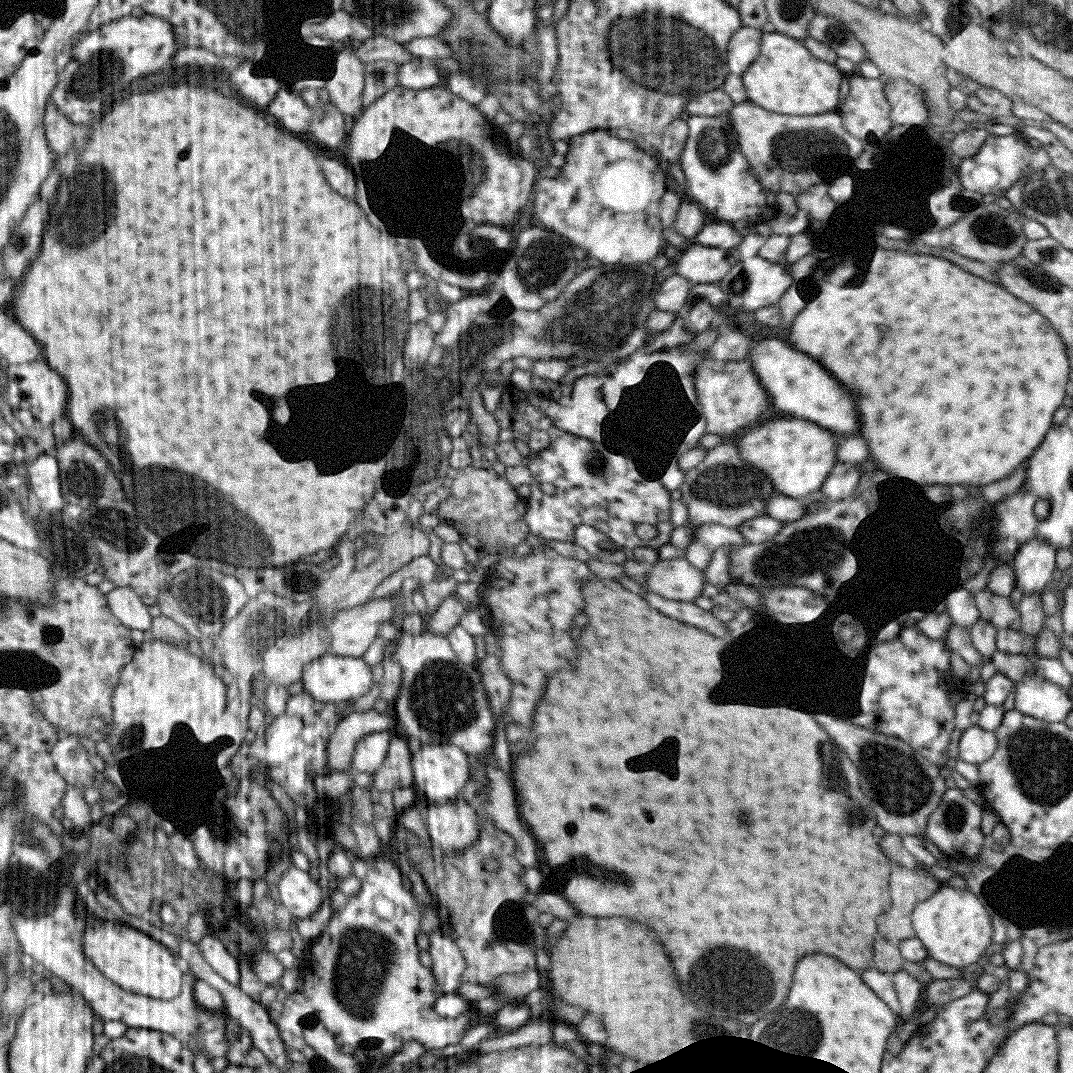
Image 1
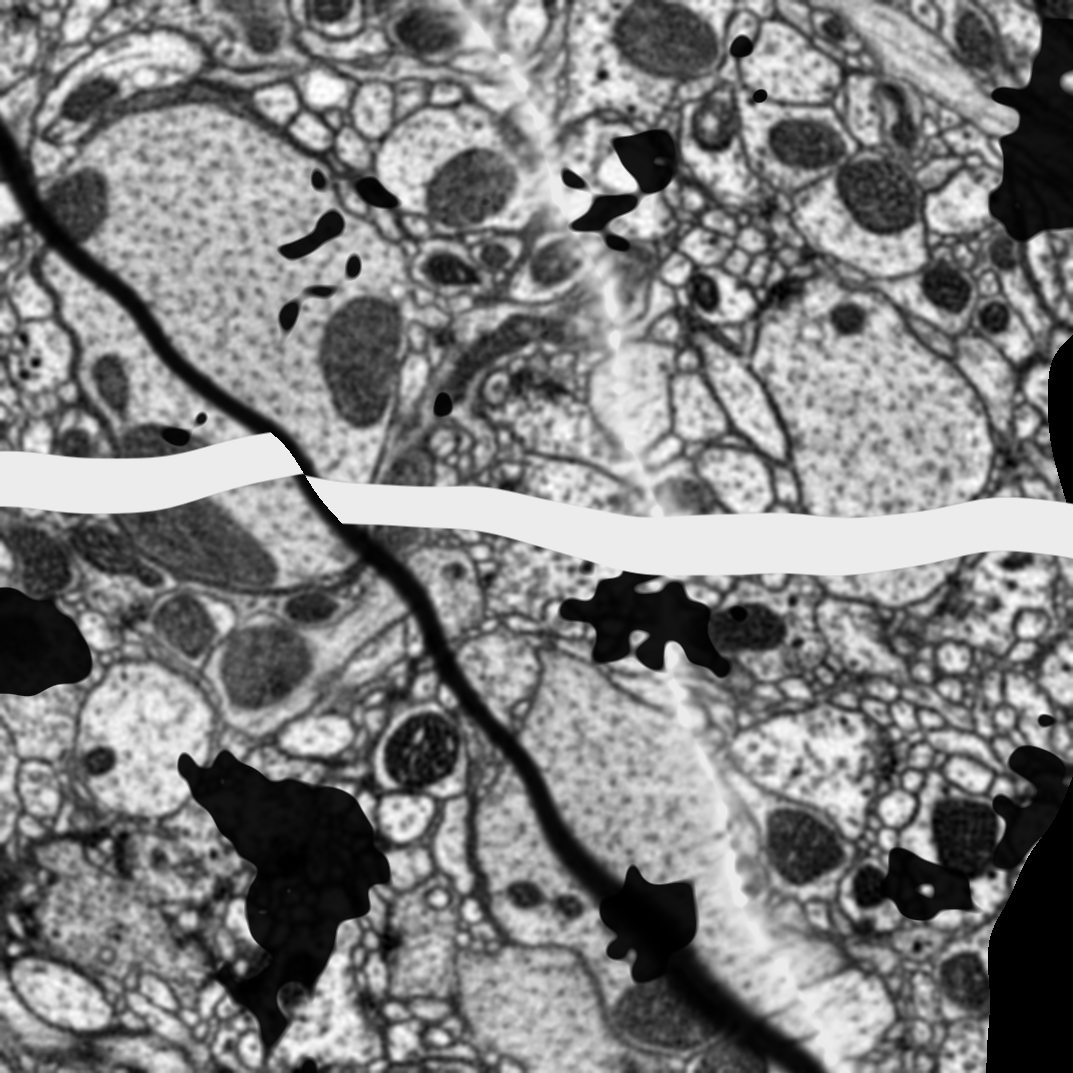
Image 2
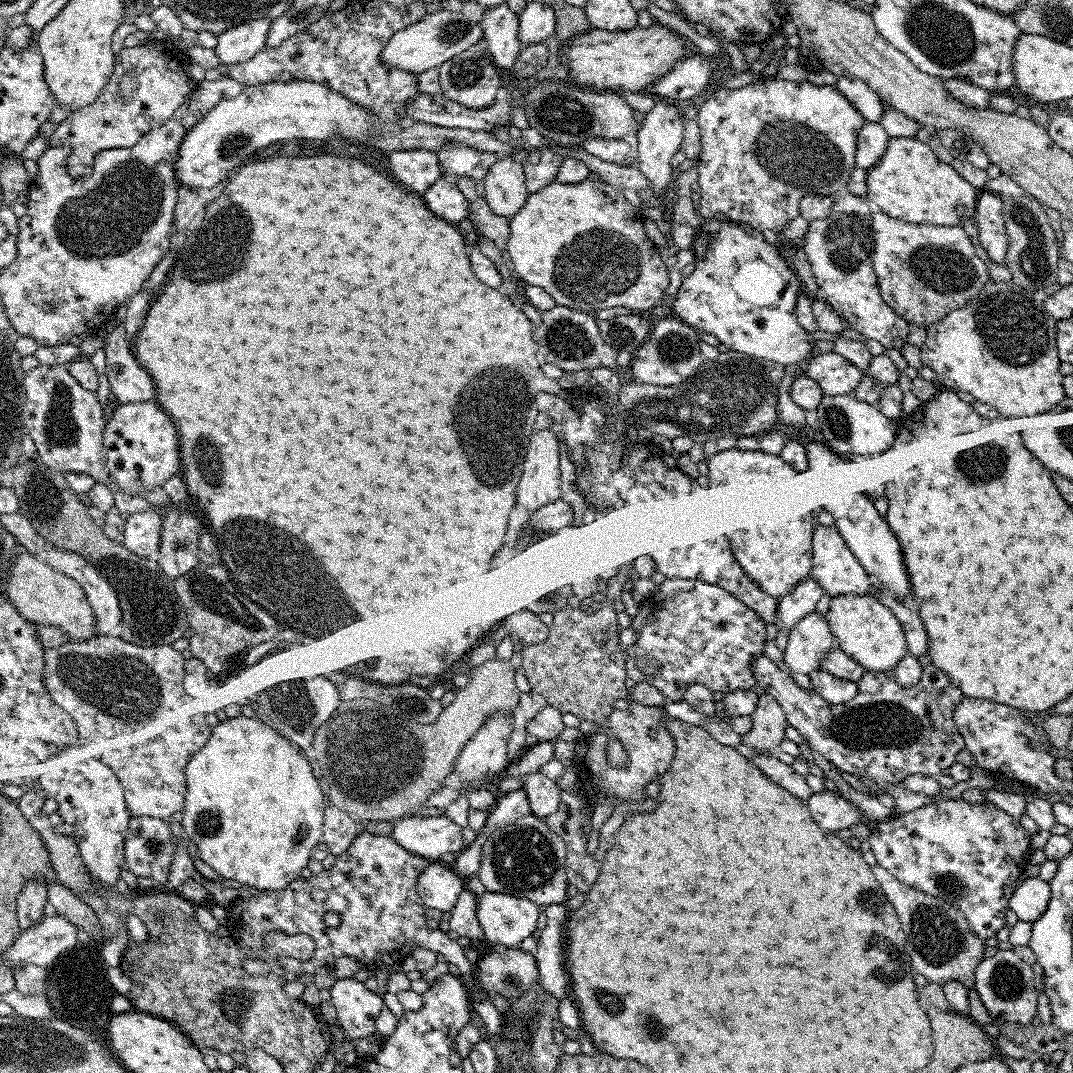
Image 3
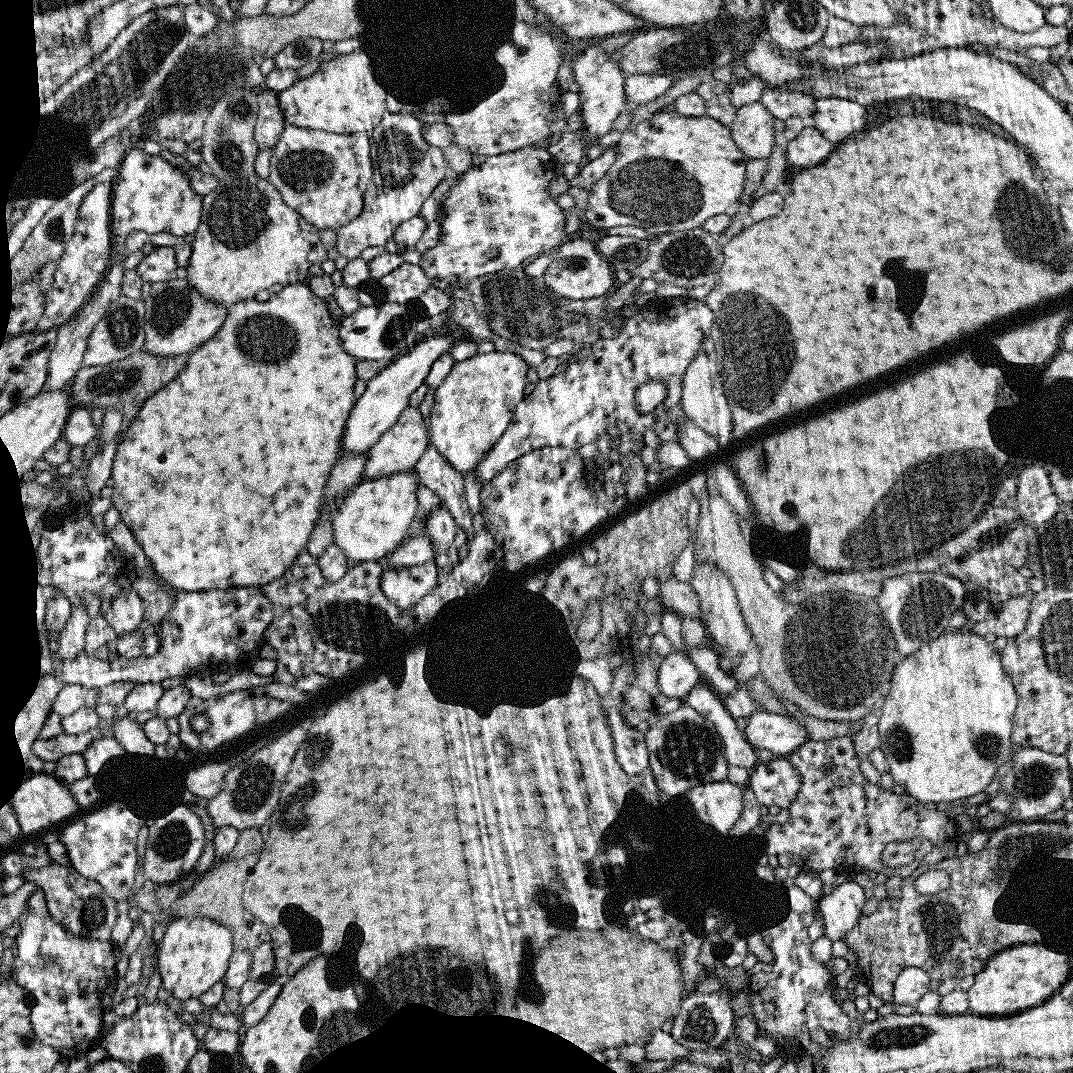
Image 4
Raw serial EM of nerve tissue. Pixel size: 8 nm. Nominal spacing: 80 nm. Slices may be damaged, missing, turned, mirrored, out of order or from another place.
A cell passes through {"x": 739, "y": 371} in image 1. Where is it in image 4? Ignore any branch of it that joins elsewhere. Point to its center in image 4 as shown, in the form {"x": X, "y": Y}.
{"x": 401, "y": 448}

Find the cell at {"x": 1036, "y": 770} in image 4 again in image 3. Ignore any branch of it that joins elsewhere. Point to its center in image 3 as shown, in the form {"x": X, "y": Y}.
{"x": 151, "y": 844}

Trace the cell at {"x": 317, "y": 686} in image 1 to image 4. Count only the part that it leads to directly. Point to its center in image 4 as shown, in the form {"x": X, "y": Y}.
{"x": 781, "y": 736}

